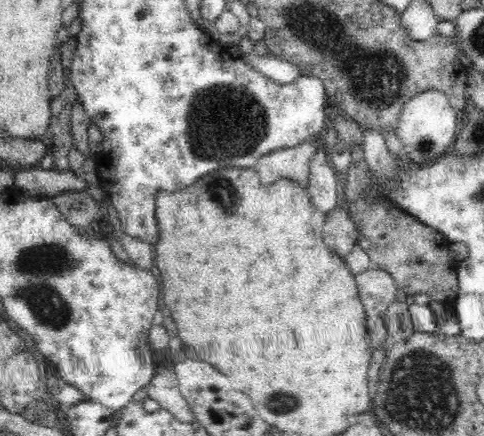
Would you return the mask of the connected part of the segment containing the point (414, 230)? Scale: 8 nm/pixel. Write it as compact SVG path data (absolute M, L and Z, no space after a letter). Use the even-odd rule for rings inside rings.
M365 160L360 162L352 162L348 167L348 174L346 175L346 182L341 180L340 183L340 198L343 206L351 215L351 219L355 223L358 232L359 247L367 252L370 257L371 268L383 269L387 274L395 280L397 289L404 291L406 295L411 298L416 293L425 293L430 300L446 302L453 302L457 297L457 265L458 261L449 257L449 246L452 245L441 233L435 229L429 228L401 209L394 209L393 205L387 205L382 208L379 205L371 205L365 207L360 204L365 196L365 185L369 185L369 168Z

